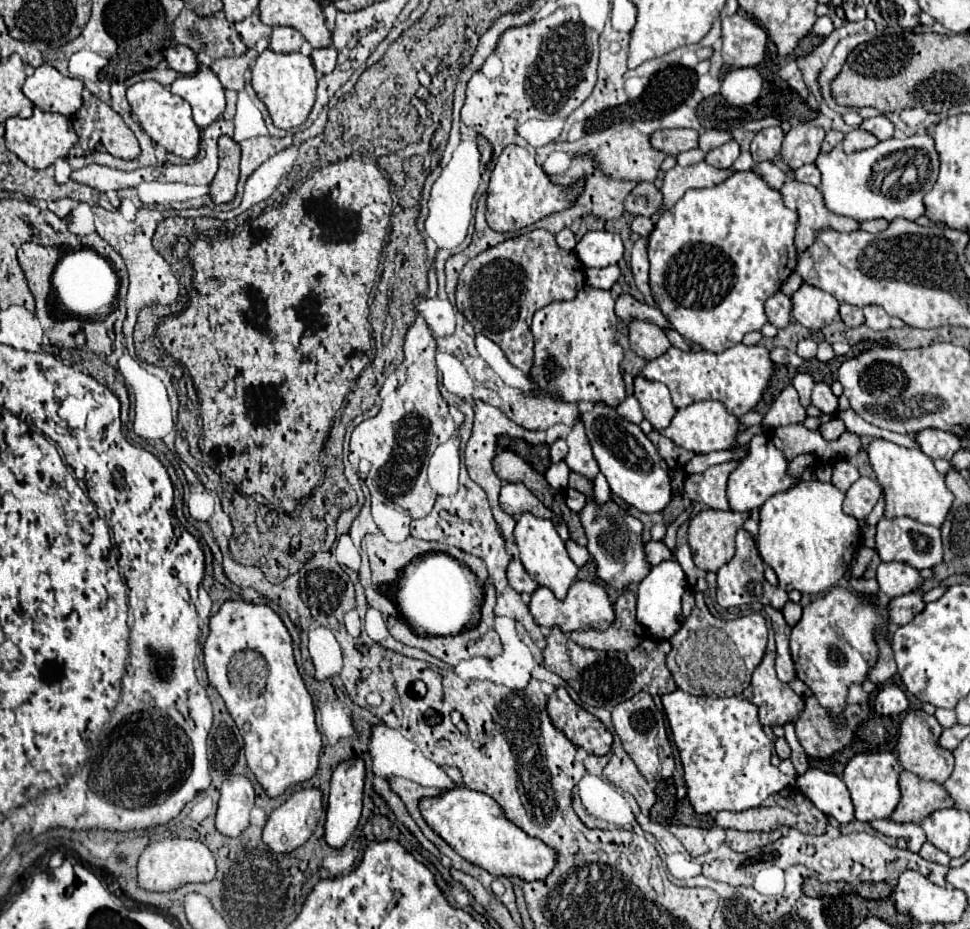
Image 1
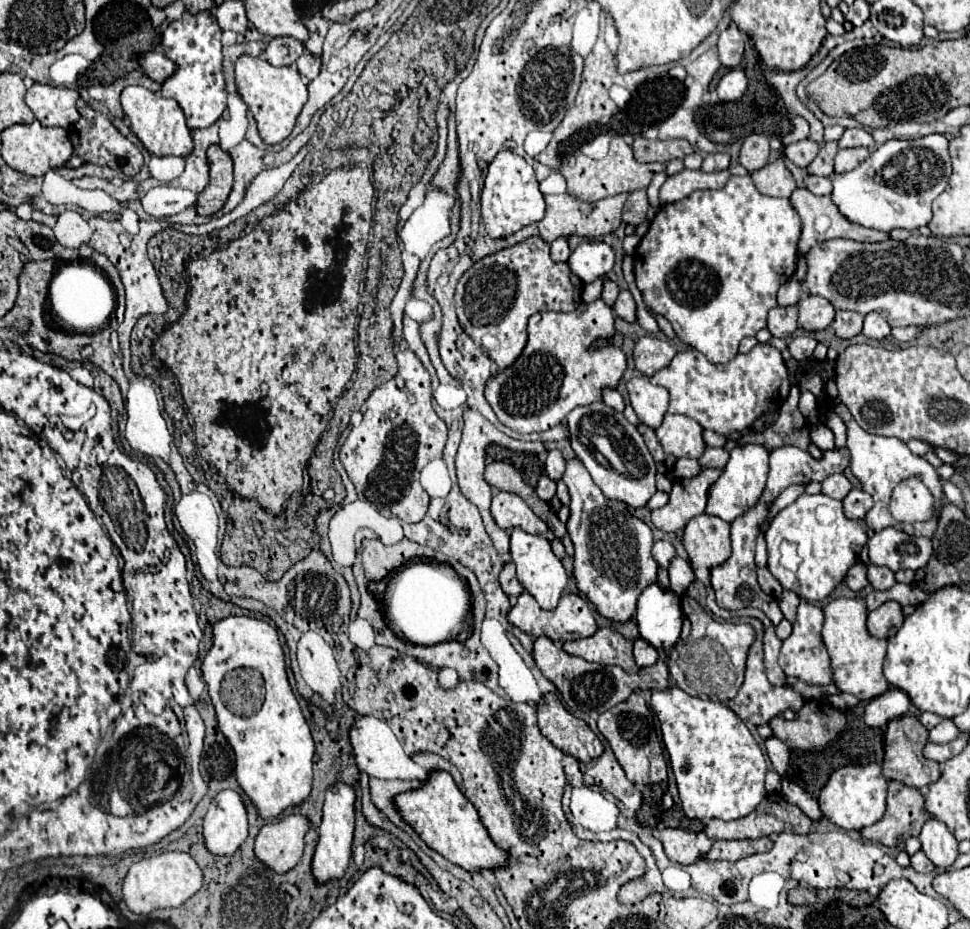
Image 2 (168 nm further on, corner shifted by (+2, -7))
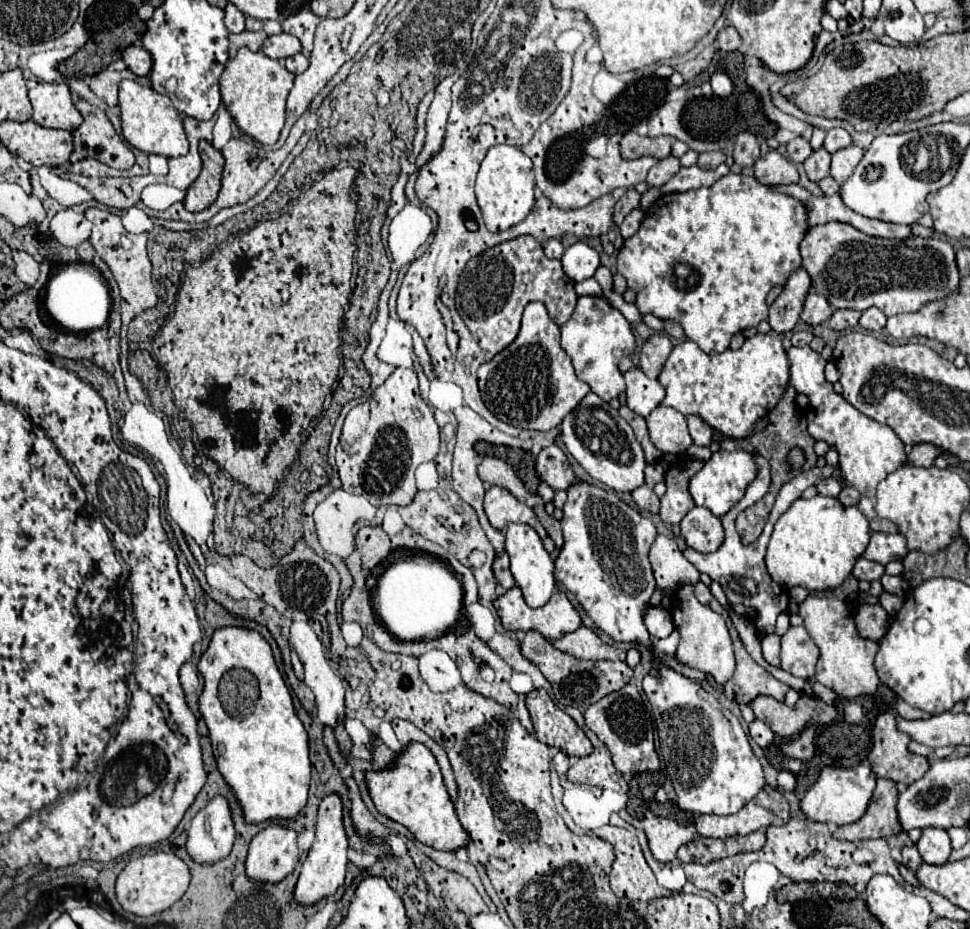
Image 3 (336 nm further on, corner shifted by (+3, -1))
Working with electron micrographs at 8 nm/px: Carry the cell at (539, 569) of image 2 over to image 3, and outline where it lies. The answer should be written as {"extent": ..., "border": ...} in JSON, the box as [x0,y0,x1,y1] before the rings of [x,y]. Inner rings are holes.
{"extent":[506,523,556,607],"border":[[[510,523],[506,527],[506,553],[510,555],[510,571],[516,579],[516,585],[522,589],[524,599],[530,607],[542,607],[550,601],[552,593],[556,591],[556,577],[554,577],[554,561],[550,553],[544,549],[540,535],[524,523]]]}

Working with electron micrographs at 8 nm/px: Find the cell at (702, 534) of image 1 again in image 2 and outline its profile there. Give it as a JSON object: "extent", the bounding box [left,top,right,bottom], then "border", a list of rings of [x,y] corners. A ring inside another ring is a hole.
{"extent":[683,513,731,587],"border":[[[707,513],[697,515],[685,525],[683,545],[689,553],[689,561],[693,563],[695,577],[709,587],[711,567],[725,563],[731,555],[729,523]]]}

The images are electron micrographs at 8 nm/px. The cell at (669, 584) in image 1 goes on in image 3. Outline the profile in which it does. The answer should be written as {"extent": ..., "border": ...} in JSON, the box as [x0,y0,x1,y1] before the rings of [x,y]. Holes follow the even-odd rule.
{"extent":[644,605,674,639],"border":[[[646,605],[646,613],[644,613],[644,625],[648,629],[648,633],[654,639],[664,639],[674,631],[674,621],[672,615],[666,607],[662,605]]]}

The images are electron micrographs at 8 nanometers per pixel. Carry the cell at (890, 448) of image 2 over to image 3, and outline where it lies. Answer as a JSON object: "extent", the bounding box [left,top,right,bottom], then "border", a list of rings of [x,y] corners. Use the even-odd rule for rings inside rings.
{"extent":[788,347,908,533],"border":[[[790,347],[788,349],[788,361],[790,361],[790,385],[808,397],[808,433],[814,439],[824,439],[828,445],[836,447],[840,453],[840,471],[842,477],[856,487],[862,493],[860,503],[856,505],[868,519],[872,531],[884,531],[884,533],[896,533],[898,527],[876,515],[874,503],[876,503],[876,487],[884,477],[888,477],[892,471],[908,465],[908,455],[904,451],[904,443],[896,437],[896,433],[878,421],[872,421],[864,417],[860,411],[852,409],[848,401],[844,401],[842,395],[834,393],[832,385],[824,379],[824,365],[826,361],[820,357],[820,353],[806,347]]]}

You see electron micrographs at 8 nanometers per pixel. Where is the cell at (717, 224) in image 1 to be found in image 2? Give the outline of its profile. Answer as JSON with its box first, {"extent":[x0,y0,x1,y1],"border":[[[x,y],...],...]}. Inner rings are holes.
{"extent":[633,175,801,363],"border":[[[749,175],[731,177],[727,181],[727,185],[723,189],[719,189],[719,191],[709,191],[709,189],[707,191],[695,191],[695,193],[691,193],[689,197],[685,197],[681,201],[661,205],[661,209],[657,211],[657,215],[649,223],[649,231],[645,233],[645,237],[641,239],[641,243],[635,249],[635,257],[633,257],[635,283],[637,283],[637,289],[643,295],[645,305],[649,307],[649,311],[653,315],[663,315],[673,325],[677,337],[685,345],[701,351],[711,363],[727,363],[737,355],[737,347],[739,347],[739,341],[743,337],[755,337],[755,333],[759,329],[767,327],[767,313],[769,313],[769,309],[773,309],[777,305],[777,301],[775,301],[777,289],[785,281],[789,281],[793,277],[793,273],[795,273],[799,235],[801,235],[801,219],[799,219],[795,207],[789,203],[789,199],[777,199],[777,197],[767,197],[767,195],[759,193]]]}

